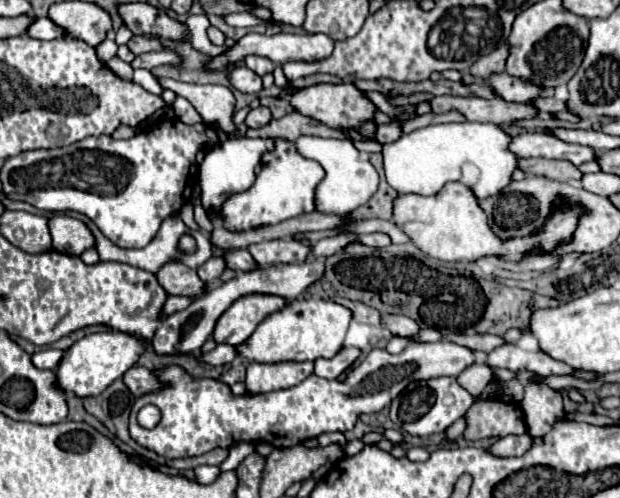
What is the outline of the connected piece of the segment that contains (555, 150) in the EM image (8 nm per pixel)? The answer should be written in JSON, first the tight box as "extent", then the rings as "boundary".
{"extent":[510,132,598,166],"boundary":[[[522,132],[512,140],[510,150],[518,158],[530,158],[530,156],[558,158],[558,160],[570,160],[576,166],[590,162],[590,160],[598,160],[598,154],[594,148],[568,144],[546,132]]]}

